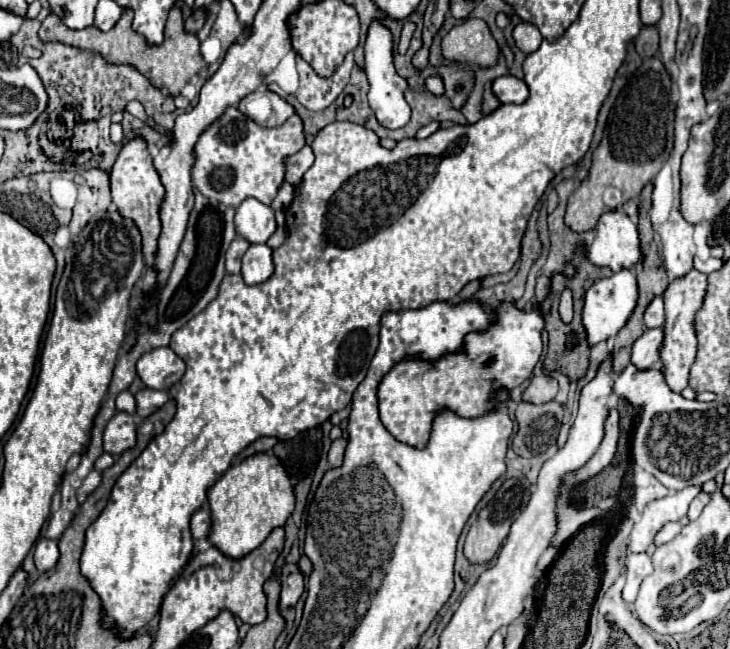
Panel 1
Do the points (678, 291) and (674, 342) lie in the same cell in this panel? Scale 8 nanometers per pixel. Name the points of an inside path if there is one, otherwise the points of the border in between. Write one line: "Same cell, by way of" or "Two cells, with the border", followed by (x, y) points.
Same cell, by way of (669, 333), (670, 344)

